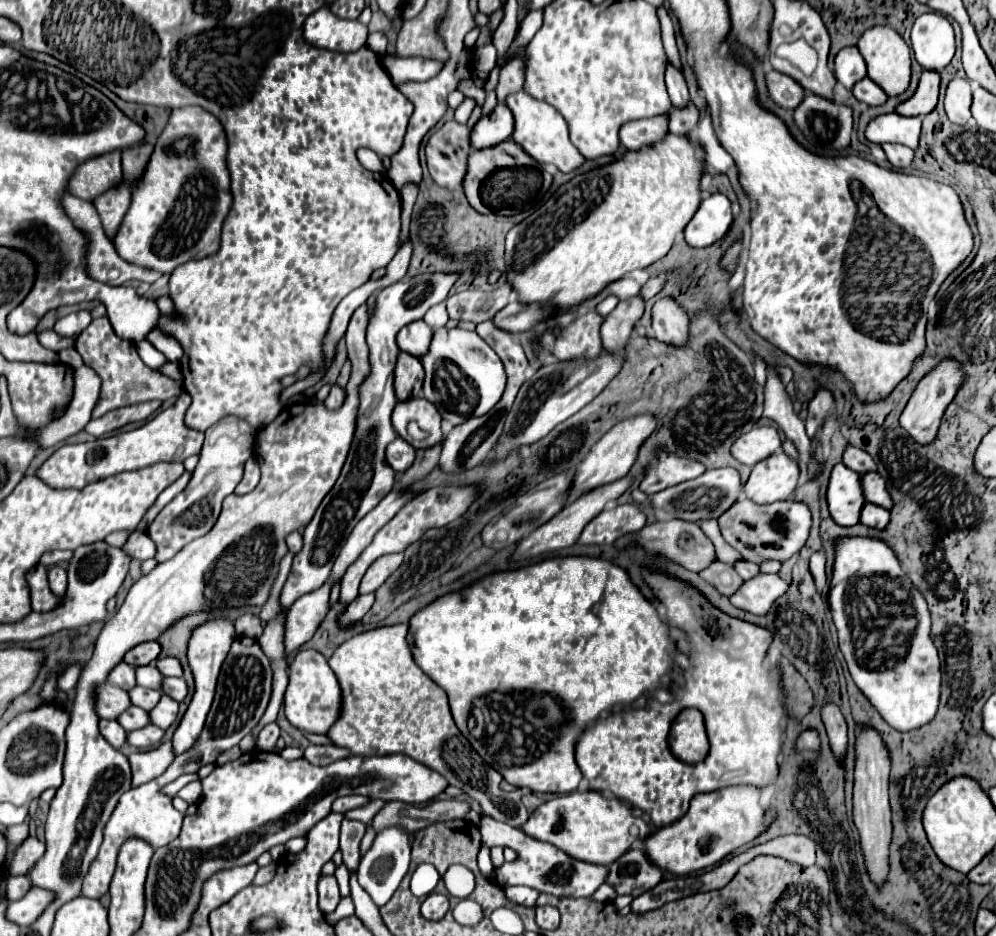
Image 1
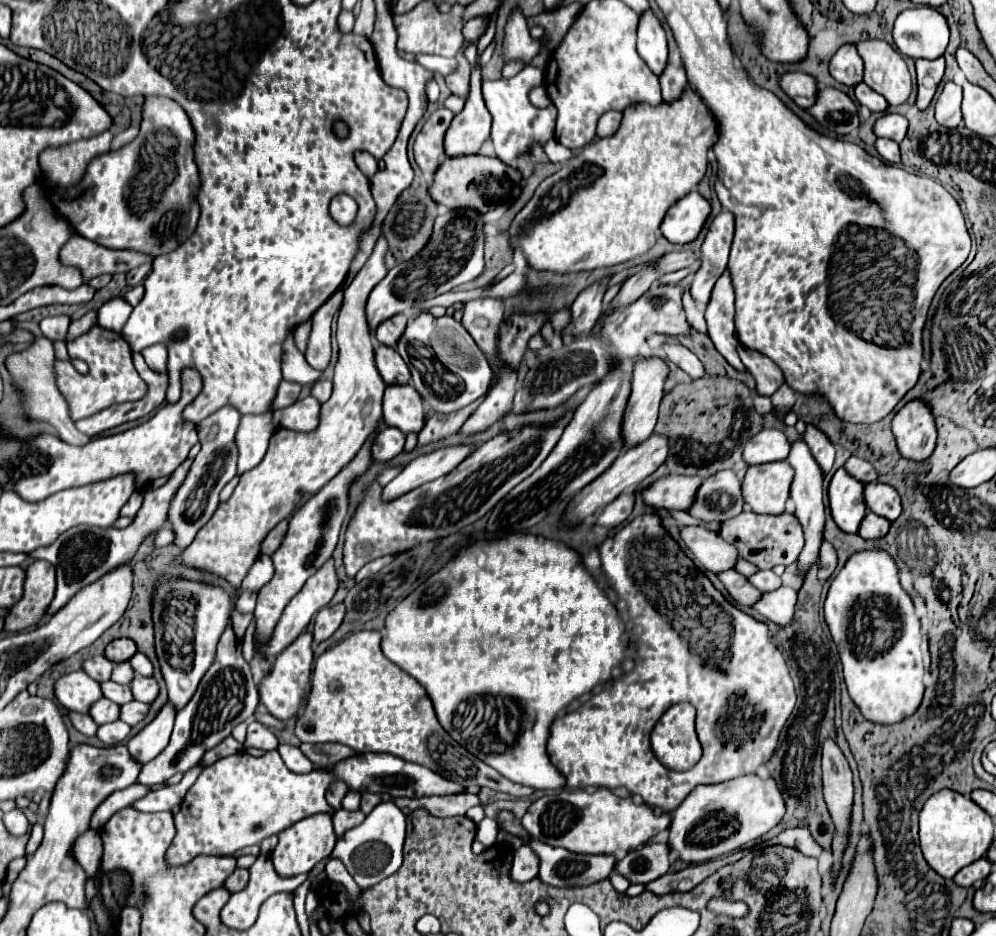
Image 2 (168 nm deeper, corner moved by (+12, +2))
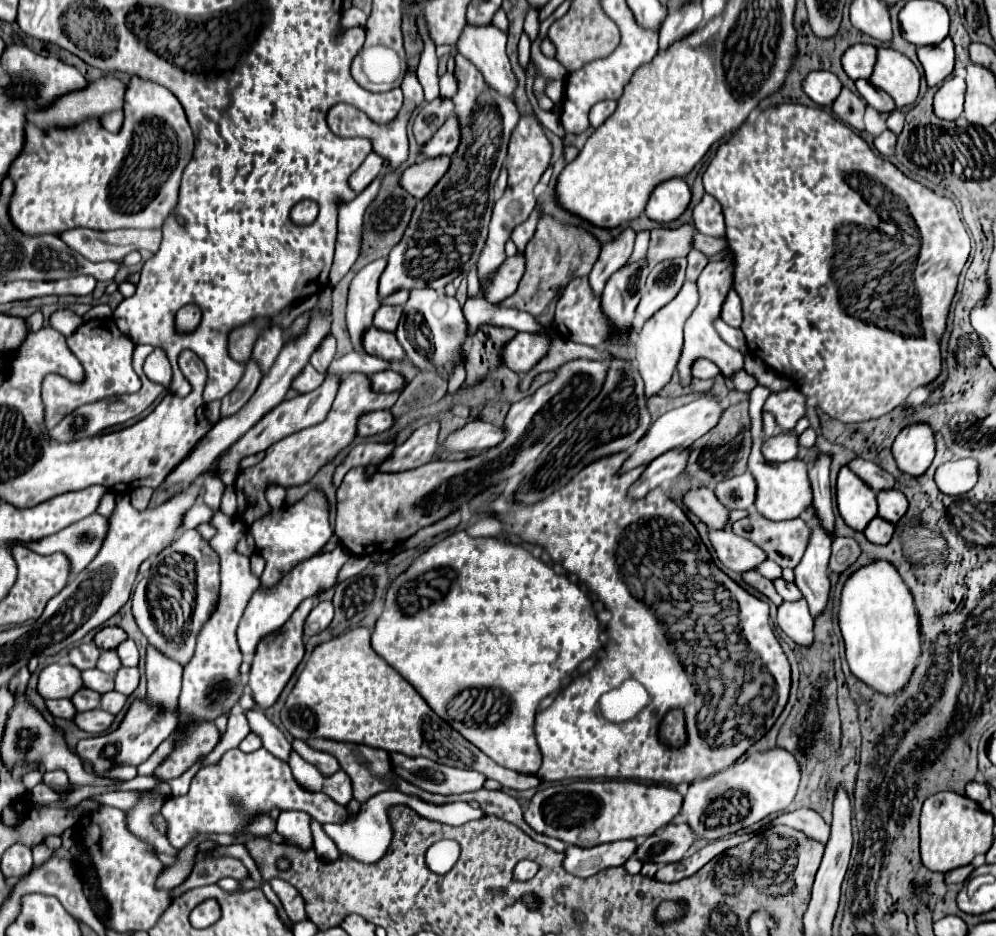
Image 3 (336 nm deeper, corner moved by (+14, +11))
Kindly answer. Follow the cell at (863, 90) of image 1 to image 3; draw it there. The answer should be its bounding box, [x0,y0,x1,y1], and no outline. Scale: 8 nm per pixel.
[856,79,896,113]

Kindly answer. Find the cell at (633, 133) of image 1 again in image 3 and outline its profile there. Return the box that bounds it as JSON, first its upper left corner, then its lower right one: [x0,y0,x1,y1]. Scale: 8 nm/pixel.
[590,101,616,127]

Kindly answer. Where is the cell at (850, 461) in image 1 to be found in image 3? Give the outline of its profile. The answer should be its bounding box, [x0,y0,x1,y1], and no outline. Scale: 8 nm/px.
[848,457,894,493]

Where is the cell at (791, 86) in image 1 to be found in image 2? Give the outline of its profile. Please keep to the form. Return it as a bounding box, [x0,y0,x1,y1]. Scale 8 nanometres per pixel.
[778,72,816,108]

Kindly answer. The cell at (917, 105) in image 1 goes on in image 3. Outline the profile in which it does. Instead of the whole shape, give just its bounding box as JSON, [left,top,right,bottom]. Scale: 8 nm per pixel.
[918,37,954,87]

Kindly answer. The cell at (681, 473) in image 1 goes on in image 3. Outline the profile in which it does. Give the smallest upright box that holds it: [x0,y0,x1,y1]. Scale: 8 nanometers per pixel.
[684,487,730,529]

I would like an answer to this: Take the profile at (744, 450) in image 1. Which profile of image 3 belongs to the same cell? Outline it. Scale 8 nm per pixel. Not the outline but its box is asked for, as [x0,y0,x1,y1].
[762,433,798,463]

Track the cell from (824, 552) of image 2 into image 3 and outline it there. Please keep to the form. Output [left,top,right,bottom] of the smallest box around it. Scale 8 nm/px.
[830,537,860,573]

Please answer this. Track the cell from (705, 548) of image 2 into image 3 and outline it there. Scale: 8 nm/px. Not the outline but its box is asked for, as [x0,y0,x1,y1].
[710,529,768,573]

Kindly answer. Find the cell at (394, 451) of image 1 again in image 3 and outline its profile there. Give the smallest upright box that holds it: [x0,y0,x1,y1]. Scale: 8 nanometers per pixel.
[358,411,394,437]

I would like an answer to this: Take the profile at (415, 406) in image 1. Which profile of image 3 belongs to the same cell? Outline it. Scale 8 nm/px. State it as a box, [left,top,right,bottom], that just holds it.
[370,369,404,393]

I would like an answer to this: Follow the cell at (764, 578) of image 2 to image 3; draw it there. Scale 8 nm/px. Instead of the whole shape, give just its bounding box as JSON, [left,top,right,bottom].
[774,579,802,601]

